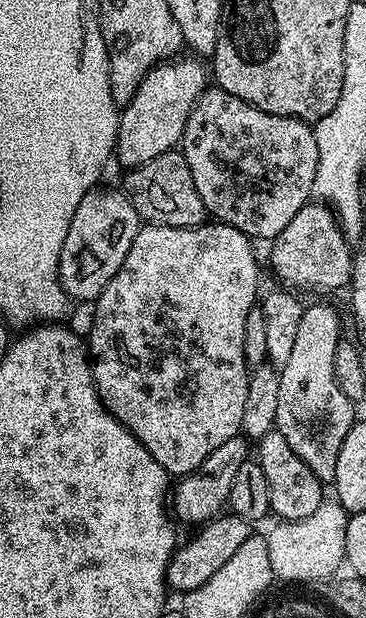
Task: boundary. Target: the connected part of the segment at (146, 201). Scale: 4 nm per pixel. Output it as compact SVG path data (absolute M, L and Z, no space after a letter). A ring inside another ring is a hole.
M182 152L157 155L157 159L149 159L149 163L138 165L126 176L121 182L122 188L144 222L169 227L193 227L208 220L207 208L201 203L201 195L197 195L197 187L193 187L193 175Z

